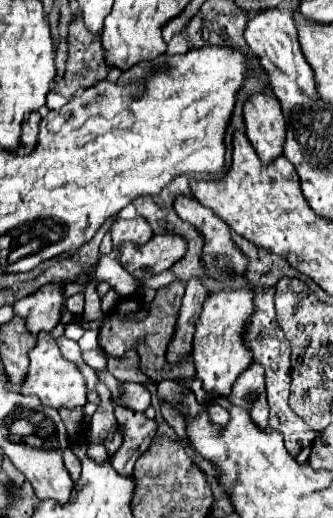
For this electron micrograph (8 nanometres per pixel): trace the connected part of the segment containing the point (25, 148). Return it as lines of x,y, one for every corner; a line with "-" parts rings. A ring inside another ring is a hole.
31,112
25,122
23,122
23,130
21,130
21,144
17,148
19,154
29,154
35,144
37,144
37,134
39,134
39,122
41,122
41,116
39,112

